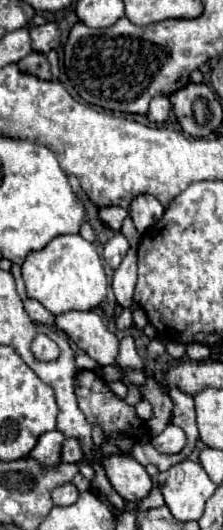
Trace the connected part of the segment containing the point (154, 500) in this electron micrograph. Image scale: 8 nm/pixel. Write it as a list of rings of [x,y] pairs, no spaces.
[[[153,484],[153,490],[149,492],[149,496],[147,498],[143,498],[141,502],[139,502],[139,506],[141,506],[141,510],[149,510],[149,508],[157,508],[157,506],[163,506],[165,504],[163,496],[161,496],[161,492],[159,492],[159,488],[157,488],[157,484]]]

